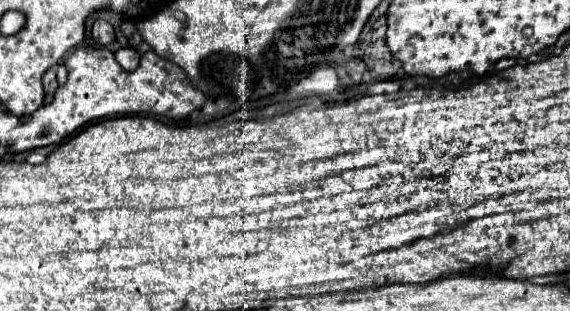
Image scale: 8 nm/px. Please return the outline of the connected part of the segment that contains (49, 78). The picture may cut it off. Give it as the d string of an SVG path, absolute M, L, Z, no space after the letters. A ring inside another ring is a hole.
M51 66L45 74L43 74L43 90L47 96L51 96L57 90L57 78L55 78L55 66Z

